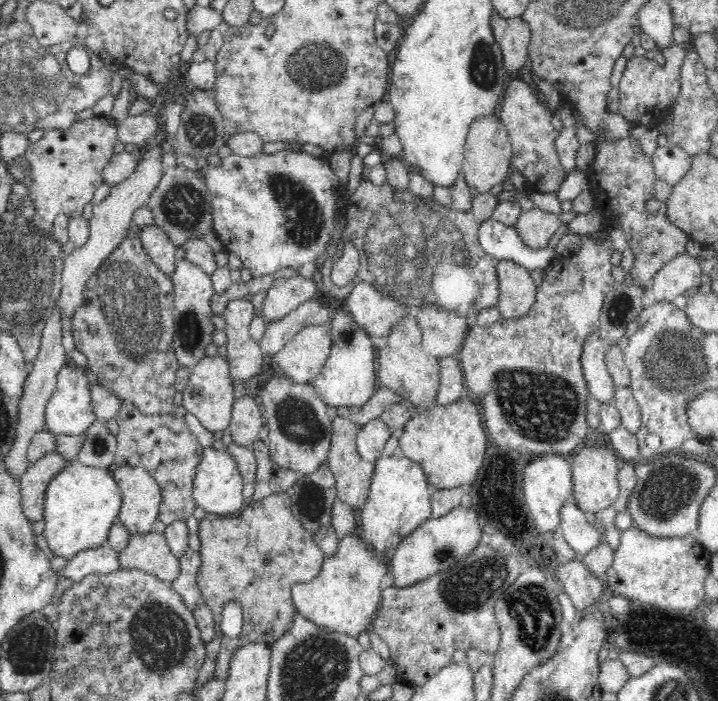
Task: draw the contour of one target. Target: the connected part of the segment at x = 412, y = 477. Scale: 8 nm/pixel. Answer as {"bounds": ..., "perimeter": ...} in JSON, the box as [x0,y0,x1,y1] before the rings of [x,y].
{"bounds":[359,453,434,552],"perimeter":[[[399,453],[394,456],[381,454],[374,464],[375,468],[371,476],[370,494],[366,503],[361,506],[362,511],[360,512],[359,524],[367,546],[378,552],[384,552],[384,550],[393,550],[393,544],[396,540],[404,538],[404,536],[416,530],[418,526],[431,517],[431,498],[434,489],[429,484],[421,464],[405,458]]]}

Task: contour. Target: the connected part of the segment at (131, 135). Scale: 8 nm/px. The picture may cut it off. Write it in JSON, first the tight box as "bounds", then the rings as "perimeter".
{"bounds":[118,112,160,147],"perimeter":[[[142,112],[127,116],[118,123],[118,140],[124,144],[132,144],[138,147],[144,145],[151,136],[155,136],[160,126],[160,118],[156,112]]]}

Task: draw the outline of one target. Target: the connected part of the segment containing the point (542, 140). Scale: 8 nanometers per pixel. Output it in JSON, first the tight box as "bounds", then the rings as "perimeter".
{"bounds":[498,80,566,192],"perimeter":[[[509,80],[505,86],[504,98],[498,110],[500,120],[506,125],[513,155],[511,165],[526,180],[527,192],[556,192],[564,182],[566,168],[560,163],[556,145],[558,130],[552,124],[552,112],[534,86],[522,80]]]}

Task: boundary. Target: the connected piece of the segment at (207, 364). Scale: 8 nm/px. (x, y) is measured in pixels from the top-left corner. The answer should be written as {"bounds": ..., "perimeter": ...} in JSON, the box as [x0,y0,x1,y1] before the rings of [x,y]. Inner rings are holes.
{"bounds":[182,355,235,434],"perimeter":[[[220,355],[206,356],[191,368],[189,381],[182,392],[182,405],[208,431],[213,434],[217,431],[224,432],[229,429],[231,408],[235,401],[232,384],[233,380],[229,375],[229,365],[226,360]]]}

